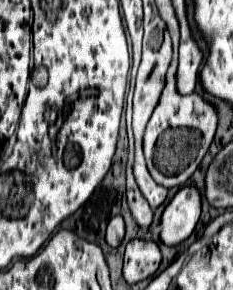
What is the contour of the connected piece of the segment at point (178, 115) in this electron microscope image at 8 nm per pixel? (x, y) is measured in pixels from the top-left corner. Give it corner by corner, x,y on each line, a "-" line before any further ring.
173,55
173,63
165,75
165,89
163,95
147,123
145,135
143,135
143,153
145,153
145,163
161,187
181,187
193,171
199,167
203,161
203,155
207,153
215,129
217,129
217,113
215,109
201,99
201,95
191,93
191,95
179,95
175,89
175,63
177,57

